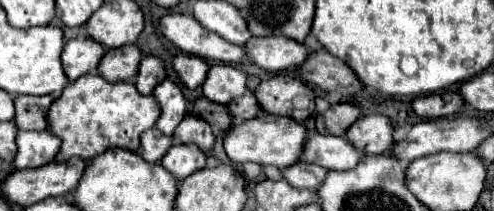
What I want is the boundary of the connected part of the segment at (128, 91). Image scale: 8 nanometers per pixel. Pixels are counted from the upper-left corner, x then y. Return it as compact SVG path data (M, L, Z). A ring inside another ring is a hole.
M84 75L62 89L60 97L54 99L46 113L48 131L54 133L62 145L54 161L66 161L80 157L84 161L104 153L108 147L122 147L126 151L140 149L140 133L152 129L158 119L158 103L154 97L140 95L134 83L118 81L108 83L100 75Z

